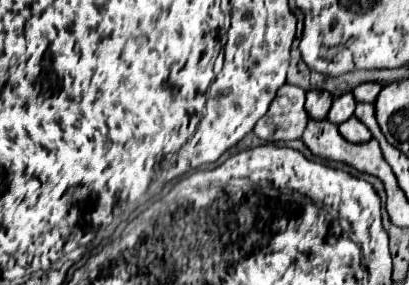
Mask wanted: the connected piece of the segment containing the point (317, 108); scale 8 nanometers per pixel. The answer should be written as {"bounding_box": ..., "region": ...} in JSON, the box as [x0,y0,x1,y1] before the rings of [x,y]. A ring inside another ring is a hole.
{"bounding_box":[305,90,333,120],"region":[[[309,90],[307,100],[305,100],[305,110],[313,120],[323,120],[323,118],[327,118],[331,102],[333,102],[333,96],[329,92]]]}

